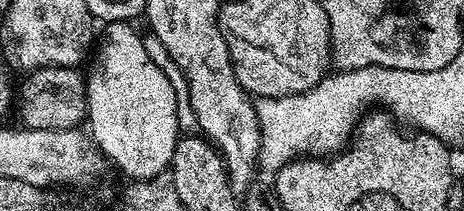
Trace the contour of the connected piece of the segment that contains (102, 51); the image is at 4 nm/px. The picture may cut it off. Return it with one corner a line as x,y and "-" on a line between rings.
132,22
106,23
105,40
97,47
93,68
87,71
85,96
87,97
87,131
96,148
111,161
129,181
144,181
160,176
169,166
179,138
176,91
159,64
147,55
144,41
133,28

